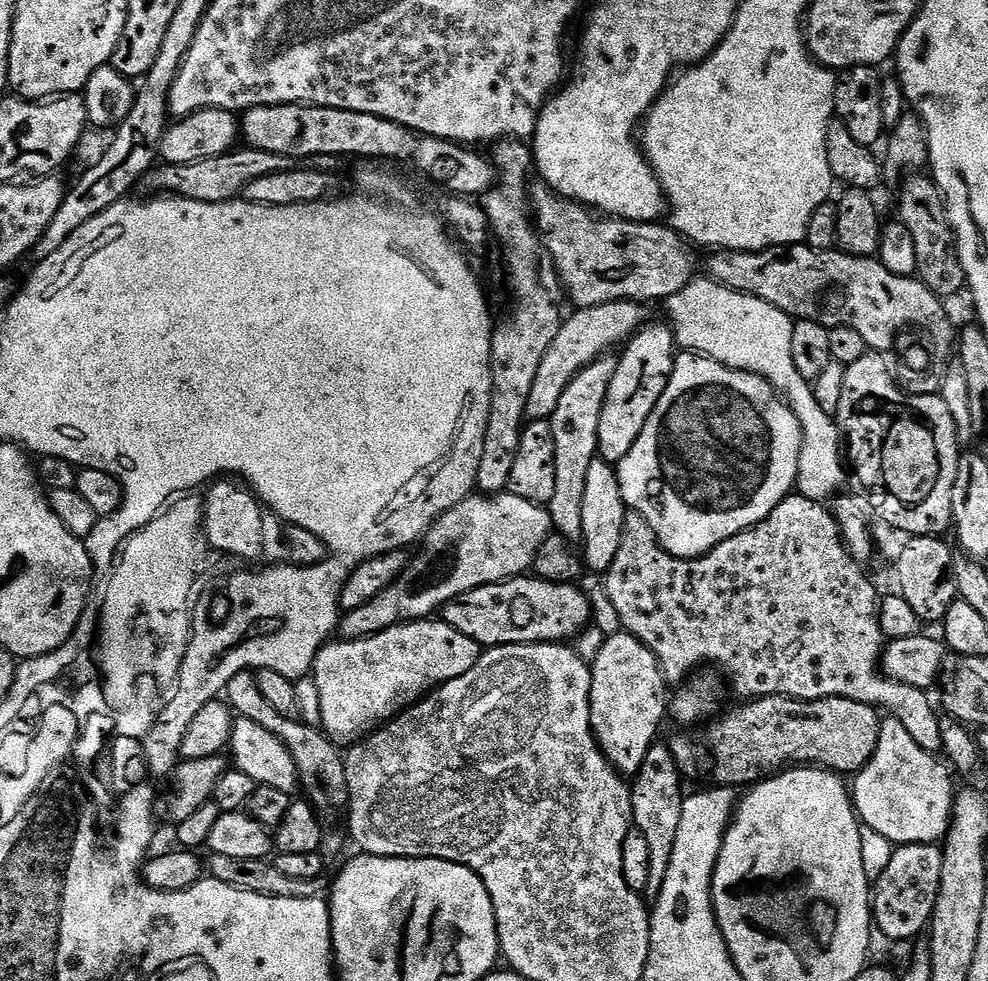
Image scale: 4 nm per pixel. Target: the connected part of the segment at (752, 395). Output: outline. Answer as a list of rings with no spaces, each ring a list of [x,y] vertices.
[[[684,350],[676,356],[666,390],[662,398],[658,398],[658,406],[654,406],[650,418],[646,418],[646,426],[642,426],[642,434],[638,434],[638,442],[630,446],[630,454],[626,454],[626,458],[622,458],[619,464],[615,465],[615,469],[618,482],[622,486],[622,498],[625,505],[631,511],[642,514],[642,518],[646,518],[652,535],[670,554],[683,560],[693,560],[699,556],[705,556],[710,550],[742,534],[747,528],[755,528],[756,525],[761,524],[790,495],[796,488],[799,452],[803,448],[803,440],[802,426],[799,425],[798,418],[770,381],[756,373],[727,368],[709,356]]]

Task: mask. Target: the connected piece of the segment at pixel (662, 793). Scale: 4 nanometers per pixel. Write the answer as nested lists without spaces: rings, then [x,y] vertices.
[[[657,742],[646,754],[646,762],[631,781],[632,822],[642,830],[650,845],[650,882],[646,892],[649,897],[660,895],[666,870],[670,870],[670,854],[674,854],[674,838],[678,838],[678,822],[682,818],[682,806],[686,795],[685,781],[682,779],[674,754],[667,743]]]

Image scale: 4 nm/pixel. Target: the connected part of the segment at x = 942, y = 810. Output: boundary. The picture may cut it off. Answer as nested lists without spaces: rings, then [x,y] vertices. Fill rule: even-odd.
[[[888,718],[880,725],[878,746],[870,762],[855,773],[856,781],[851,781],[852,803],[863,827],[878,830],[893,846],[935,844],[943,841],[952,825],[951,775],[949,765],[939,755],[922,750],[902,722]]]

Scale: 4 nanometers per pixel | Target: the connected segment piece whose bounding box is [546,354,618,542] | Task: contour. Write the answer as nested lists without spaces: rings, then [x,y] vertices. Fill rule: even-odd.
[[[615,355],[599,356],[578,374],[574,374],[574,382],[570,382],[566,390],[562,390],[562,398],[558,398],[558,406],[554,406],[551,419],[554,430],[554,498],[550,498],[546,507],[552,519],[553,529],[573,542],[582,537],[582,498],[586,494],[586,473],[590,471],[590,462],[598,459],[598,422],[602,422],[602,406],[606,406],[606,394],[610,390],[610,382],[614,382],[617,370],[618,359]]]

